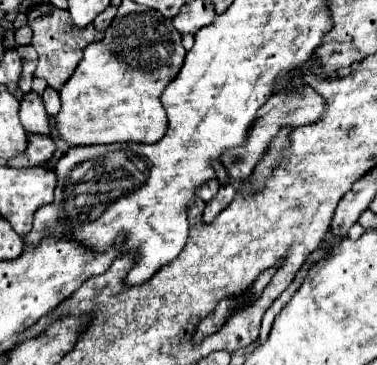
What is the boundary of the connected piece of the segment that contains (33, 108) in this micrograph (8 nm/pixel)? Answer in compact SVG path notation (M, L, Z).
M37 93L25 95L21 101L21 123L27 129L27 133L37 133L37 135L49 135L51 133L51 123L49 115L45 111L45 105Z

